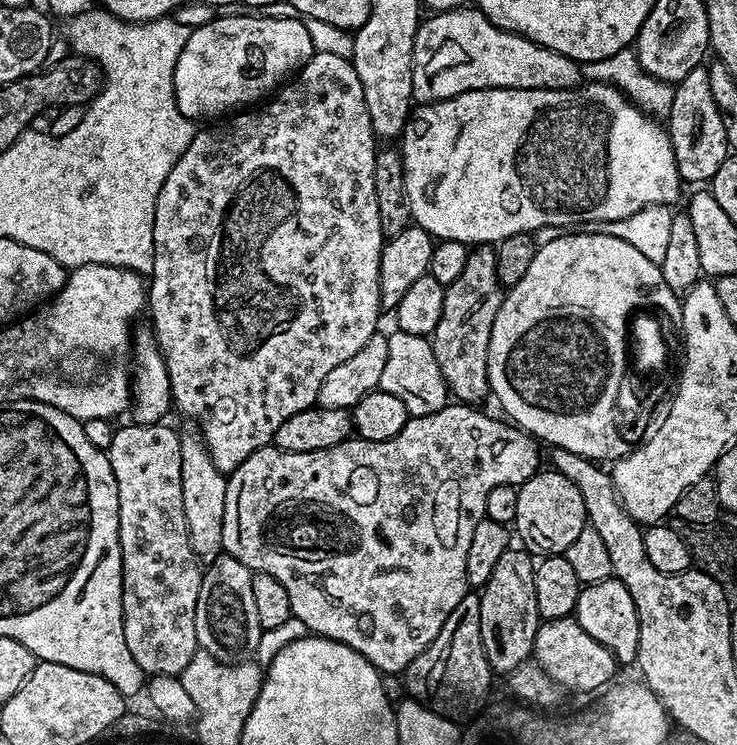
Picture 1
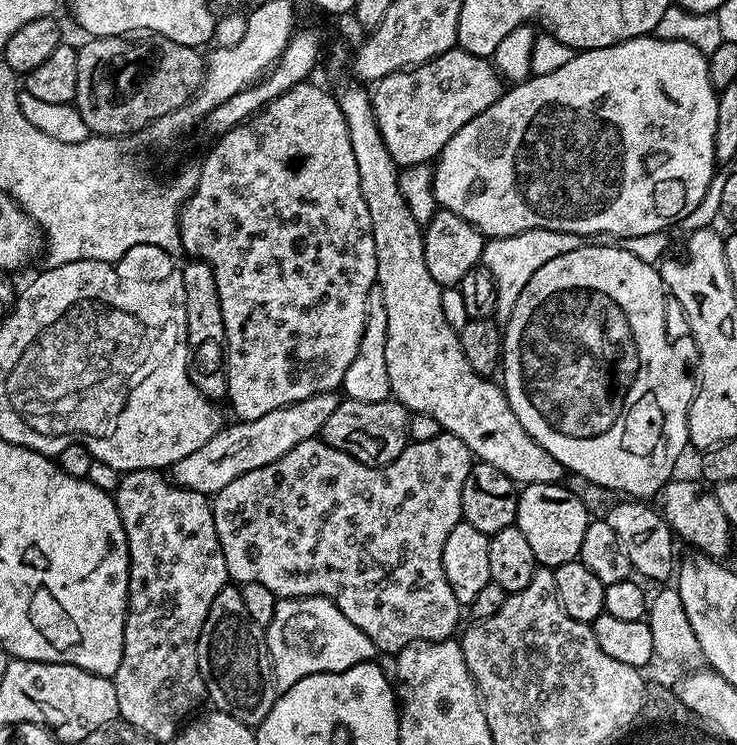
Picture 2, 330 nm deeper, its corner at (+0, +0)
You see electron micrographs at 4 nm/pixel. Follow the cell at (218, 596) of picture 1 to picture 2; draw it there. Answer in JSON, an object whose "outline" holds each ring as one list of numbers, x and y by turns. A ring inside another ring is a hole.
{"outline":[[226,586,218,598,210,602,210,614,206,614,206,622,198,638,198,670,202,674,207,699,210,704,212,700,211,707,215,711,230,714,230,718,238,718,238,722,249,726,260,725,266,714,270,714,278,693,276,681,272,679,272,659,268,657,266,632,256,625,254,618,250,618,239,587]]}

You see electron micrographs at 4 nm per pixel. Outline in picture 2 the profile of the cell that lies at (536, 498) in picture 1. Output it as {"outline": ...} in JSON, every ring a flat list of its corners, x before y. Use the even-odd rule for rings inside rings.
{"outline":[[563,483,525,484,518,492,520,501,516,511,515,527,526,534,530,550,534,550,537,565,555,570,580,555,582,538,590,519,586,506,574,498,574,494]]}

